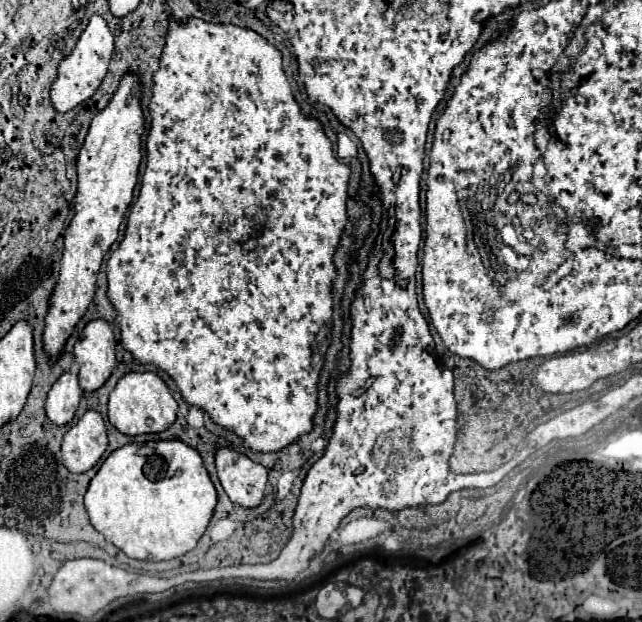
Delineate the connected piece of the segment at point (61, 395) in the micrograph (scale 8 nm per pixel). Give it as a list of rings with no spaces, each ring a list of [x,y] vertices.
[[[77,369],[63,373],[47,395],[47,405],[45,405],[47,417],[55,425],[67,425],[75,417],[81,395],[83,395],[83,391],[77,383]]]

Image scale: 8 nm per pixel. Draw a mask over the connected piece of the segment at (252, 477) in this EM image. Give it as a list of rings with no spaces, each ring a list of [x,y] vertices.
[[[219,449],[215,461],[217,477],[235,505],[247,509],[261,505],[267,485],[267,469],[263,465],[231,449]]]

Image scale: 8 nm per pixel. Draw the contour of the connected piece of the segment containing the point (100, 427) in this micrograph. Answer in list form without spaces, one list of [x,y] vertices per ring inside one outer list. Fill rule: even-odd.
[[[87,411],[63,437],[61,457],[71,473],[89,471],[107,449],[105,421],[97,411]]]

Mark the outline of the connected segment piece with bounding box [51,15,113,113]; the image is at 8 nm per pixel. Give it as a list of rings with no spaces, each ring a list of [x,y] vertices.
[[[93,15],[89,19],[89,25],[85,27],[85,31],[81,33],[79,41],[75,43],[73,51],[69,55],[65,55],[57,67],[57,77],[51,85],[51,103],[53,103],[55,111],[65,113],[65,111],[77,107],[79,103],[87,101],[89,97],[93,97],[93,93],[97,91],[97,87],[101,85],[101,81],[107,73],[111,55],[113,55],[113,33],[109,31],[107,23],[99,15]]]

